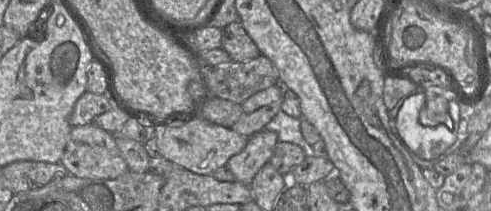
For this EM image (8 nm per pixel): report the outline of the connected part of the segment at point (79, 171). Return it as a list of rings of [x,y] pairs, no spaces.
[[[93,123],[72,127],[60,163],[69,175],[82,179],[112,180],[129,171],[116,145],[114,135]]]

